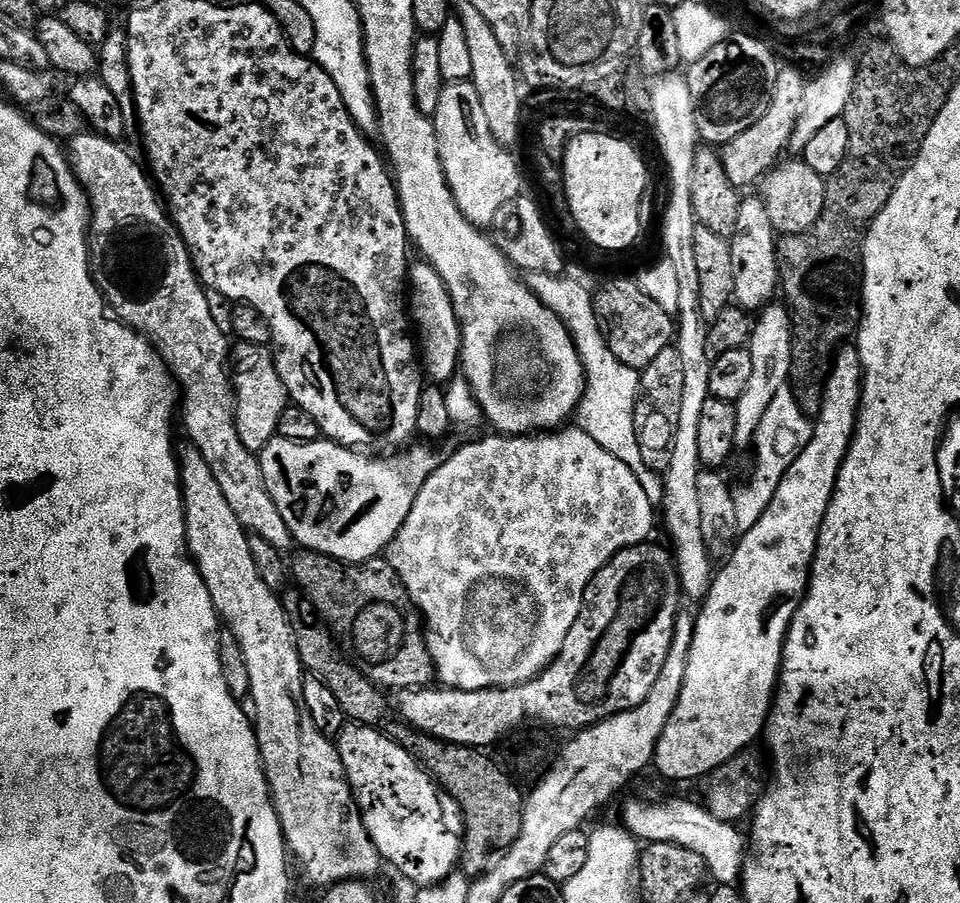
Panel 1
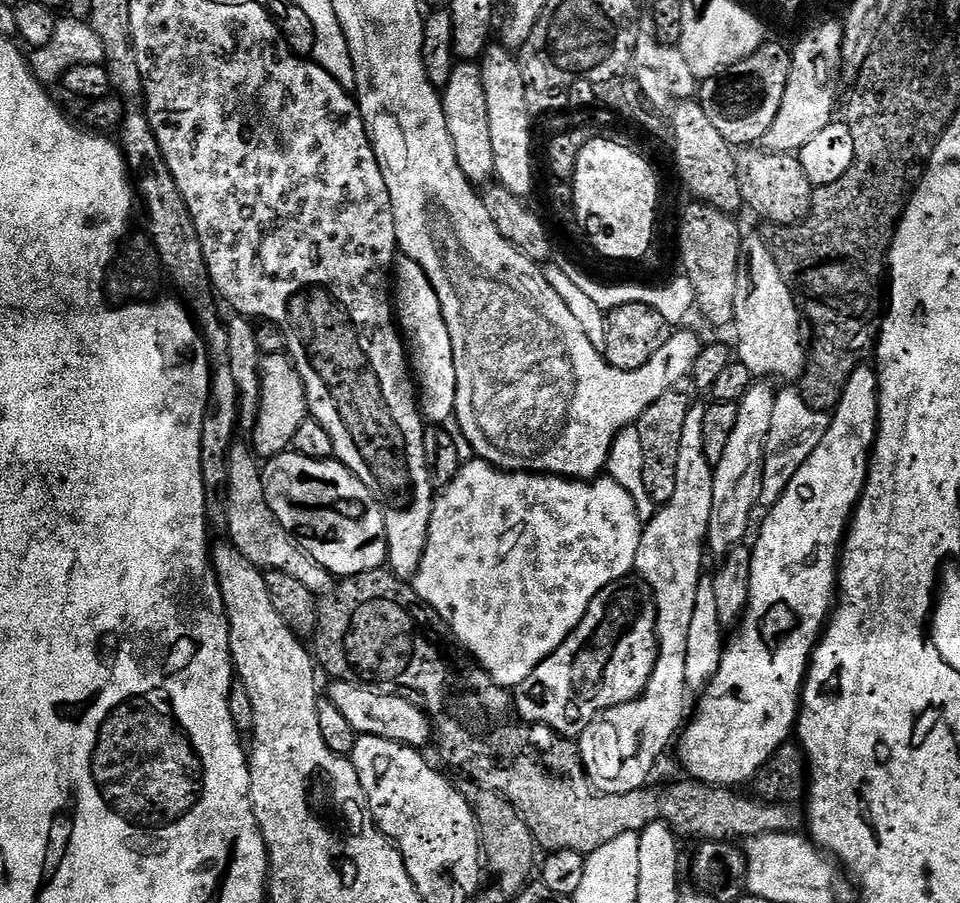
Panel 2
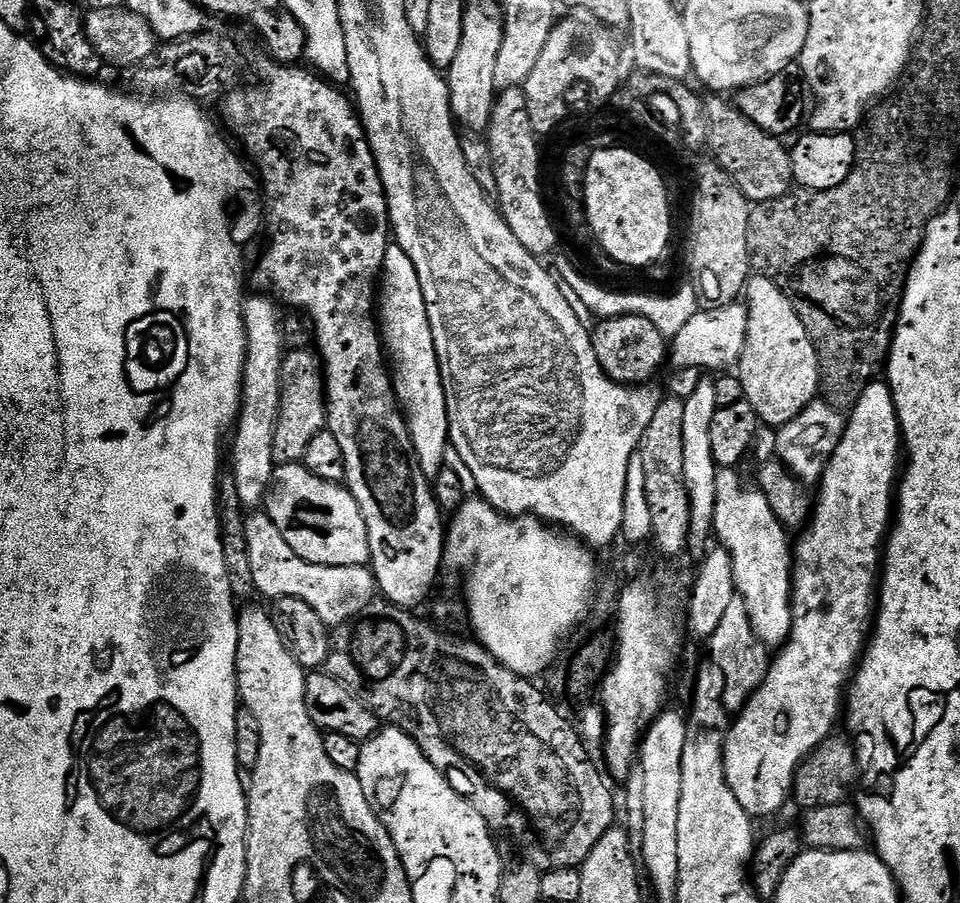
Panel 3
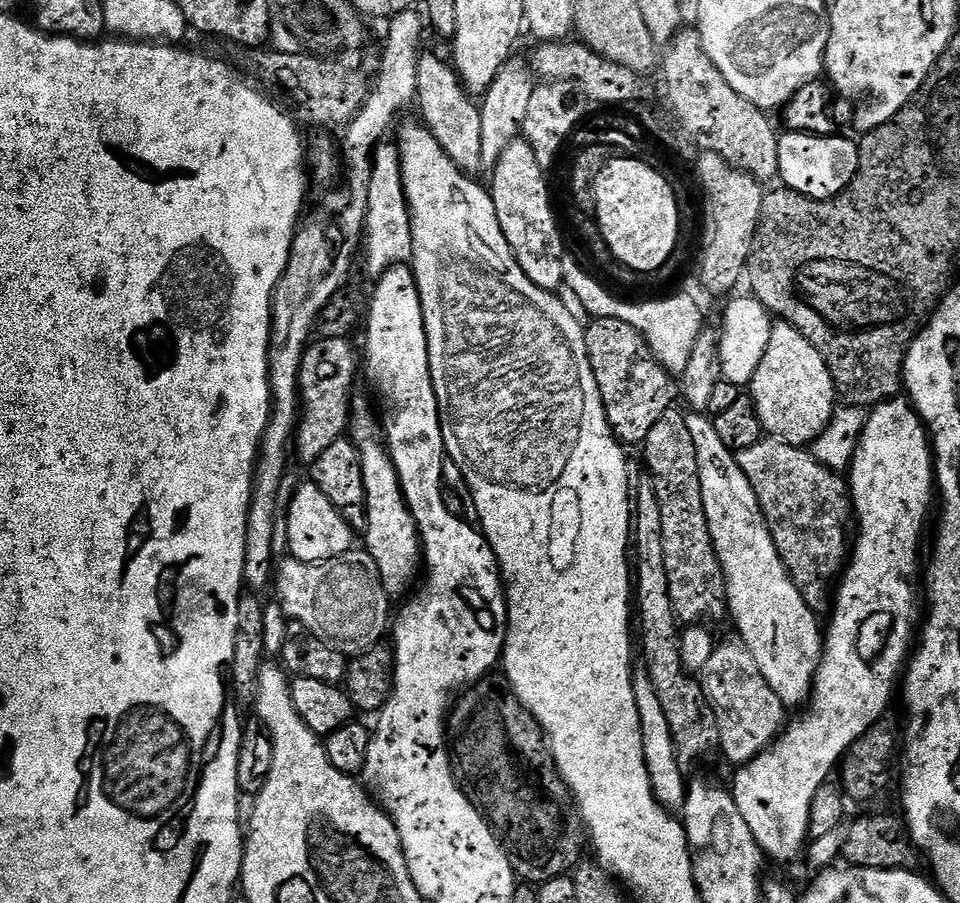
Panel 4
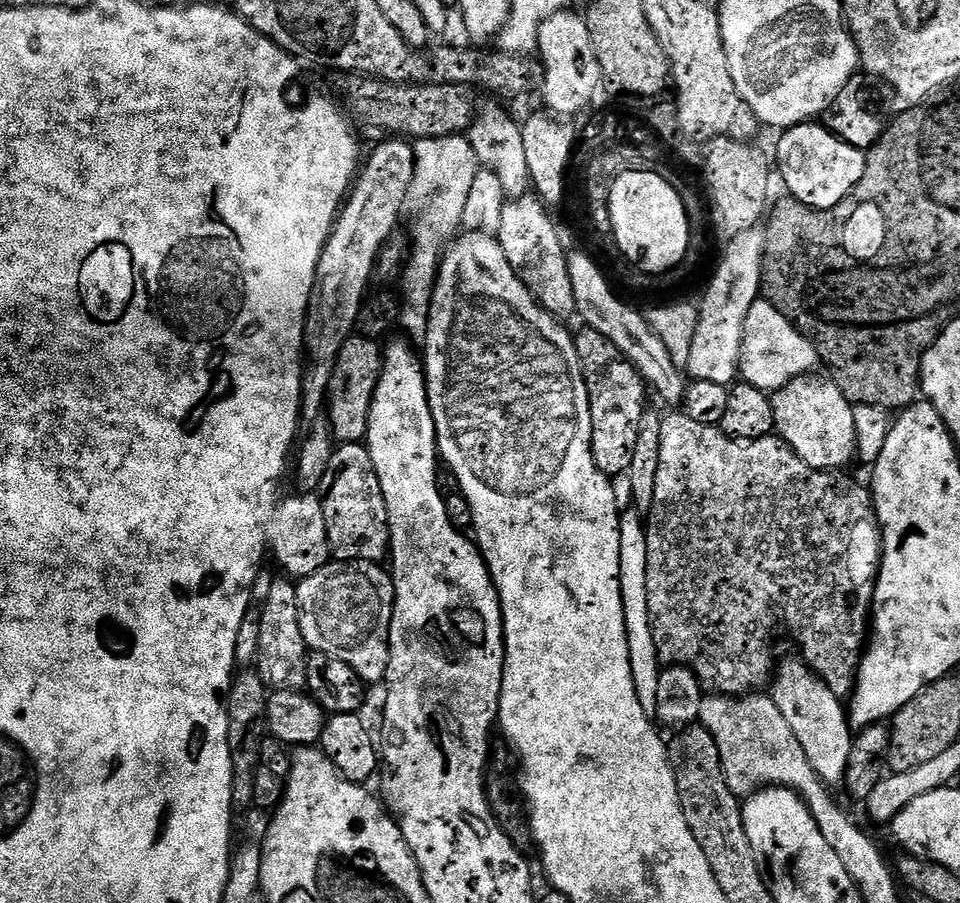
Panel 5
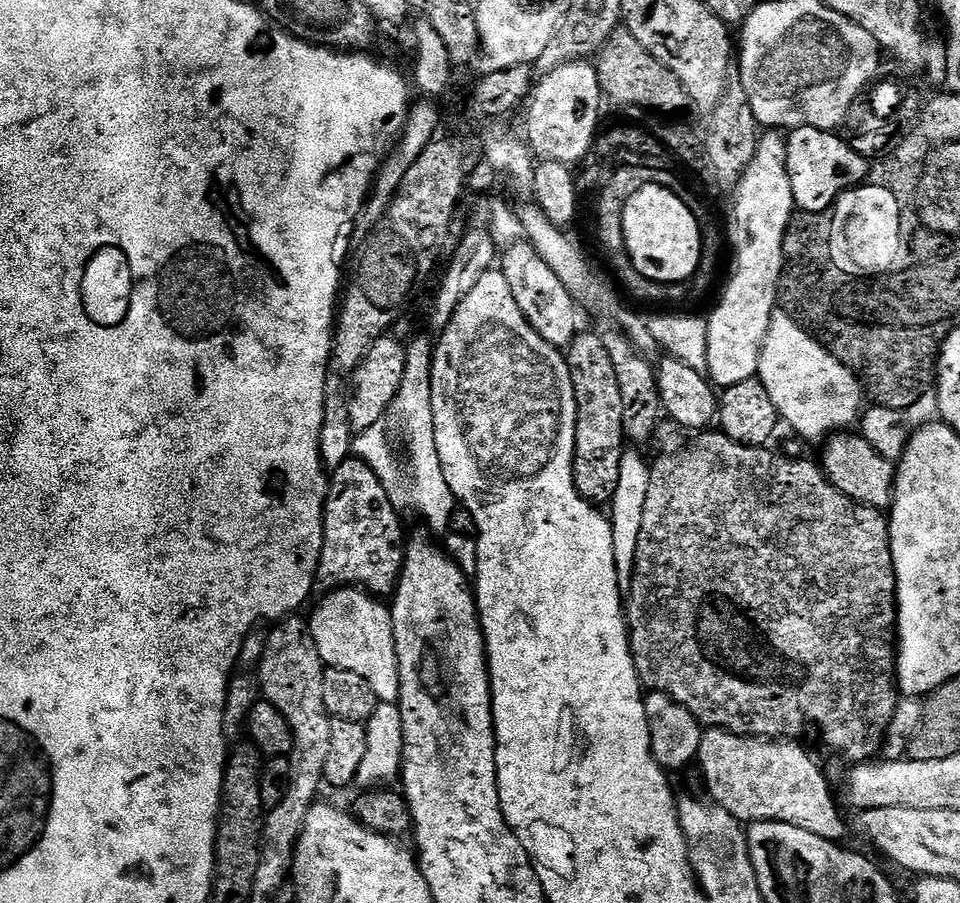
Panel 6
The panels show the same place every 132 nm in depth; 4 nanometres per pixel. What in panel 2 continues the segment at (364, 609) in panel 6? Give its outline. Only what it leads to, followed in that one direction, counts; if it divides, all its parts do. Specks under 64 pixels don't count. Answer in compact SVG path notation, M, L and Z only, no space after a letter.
M234 443L232 453L228 456L228 466L230 474L226 531L230 534L229 541L257 568L289 574L317 594L327 591L332 584L331 573L328 573L295 542L267 504L266 490L263 489L261 476L262 468L251 447L247 443Z

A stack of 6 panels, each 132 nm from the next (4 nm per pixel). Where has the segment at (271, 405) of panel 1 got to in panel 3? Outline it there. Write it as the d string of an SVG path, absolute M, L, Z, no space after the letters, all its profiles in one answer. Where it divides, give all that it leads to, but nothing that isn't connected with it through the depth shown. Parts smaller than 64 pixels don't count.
M304 348L285 351L280 375L280 413L278 424L274 430L274 458L277 465L299 464L306 454L306 446L310 446L314 434L325 431L328 422L328 409L326 407L326 393L322 365L315 351L307 352Z

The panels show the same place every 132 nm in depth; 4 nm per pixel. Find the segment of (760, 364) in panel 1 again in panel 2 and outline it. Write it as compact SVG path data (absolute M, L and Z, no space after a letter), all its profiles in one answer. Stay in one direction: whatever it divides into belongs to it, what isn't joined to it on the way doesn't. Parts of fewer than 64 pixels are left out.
M768 380L755 381L738 402L738 419L726 442L722 461L714 466L714 495L706 541L709 553L723 558L739 547L750 526L754 508L760 504L764 488L765 446L774 418L777 389Z

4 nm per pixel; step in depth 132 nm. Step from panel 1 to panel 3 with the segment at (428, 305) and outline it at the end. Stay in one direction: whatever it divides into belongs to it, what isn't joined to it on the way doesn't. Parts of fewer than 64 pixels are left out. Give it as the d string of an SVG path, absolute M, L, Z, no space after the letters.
M395 242L389 243L388 249L386 250L386 258L380 267L380 279L378 281L378 327L387 359L390 361L390 375L392 378L392 389L396 392L396 403L400 405L404 419L408 422L410 438L412 439L412 445L420 463L420 469L422 469L425 476L435 478L438 470L445 467L446 460L444 460L444 455L450 452L450 441L448 439L448 395L444 393L444 387L442 386L442 374L438 366L438 354L434 350L434 334L430 330L430 318L426 314L426 298L422 294L422 282L418 282L418 270L414 270L414 262L410 262L410 254L406 254L406 250L402 250L400 245Z

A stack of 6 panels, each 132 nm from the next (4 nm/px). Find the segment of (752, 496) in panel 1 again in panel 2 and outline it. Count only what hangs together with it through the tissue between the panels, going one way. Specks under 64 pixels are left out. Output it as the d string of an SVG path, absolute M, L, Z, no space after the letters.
M784 386L777 391L774 418L770 427L768 444L765 446L764 488L761 490L760 504L771 506L780 500L780 495L790 486L794 474L814 454L818 442L826 438L829 413L811 408L799 391L792 386Z

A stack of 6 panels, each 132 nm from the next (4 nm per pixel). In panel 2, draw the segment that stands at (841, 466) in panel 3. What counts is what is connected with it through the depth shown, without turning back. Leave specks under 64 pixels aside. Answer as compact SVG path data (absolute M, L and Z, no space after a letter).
M871 363L859 364L850 376L850 382L834 415L828 421L826 438L818 442L814 454L806 458L806 462L794 474L790 486L780 495L780 500L767 509L768 517L760 528L760 537L756 545L751 545L752 565L750 566L750 598L748 599L748 610L744 613L738 627L735 629L736 637L729 639L724 645L724 652L721 654L721 664L718 666L717 674L709 681L700 697L700 705L696 708L696 717L687 721L686 727L679 733L678 745L680 744L680 764L688 771L687 775L701 784L710 784L717 788L732 788L740 786L753 779L756 773L767 764L768 759L775 754L783 744L789 743L793 735L796 721L800 715L800 697L804 690L804 680L808 674L808 665L812 658L812 652L816 649L816 641L820 639L831 615L832 609L838 599L838 569L842 559L842 545L848 535L852 523L852 514L856 511L856 503L860 495L864 493L864 487L868 481L868 465L872 455L872 449L876 446L876 433L880 426L880 378L875 367Z

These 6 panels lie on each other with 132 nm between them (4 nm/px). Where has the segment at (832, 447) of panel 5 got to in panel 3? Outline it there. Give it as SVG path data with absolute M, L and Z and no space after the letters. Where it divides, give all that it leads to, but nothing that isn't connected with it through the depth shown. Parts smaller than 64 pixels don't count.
M749 275L742 300L748 309L746 342L738 361L744 399L754 406L761 425L769 424L772 430L779 430L817 399L820 392L818 354L790 298L778 290L770 277Z

